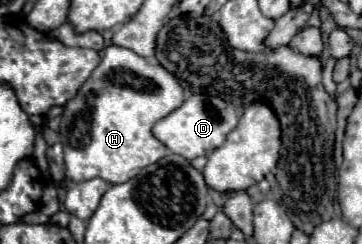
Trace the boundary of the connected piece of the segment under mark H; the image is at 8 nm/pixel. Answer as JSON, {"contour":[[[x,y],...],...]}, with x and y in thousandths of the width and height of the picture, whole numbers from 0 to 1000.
{"contour":[[[301,189],[257,287],[257,311],[224,352],[213,393],[180,426],[180,459],[169,475],[169,590],[180,623],[180,721],[218,754],[251,730],[285,730],[301,754],[340,754],[378,721],[401,680],[428,672],[445,639],[461,631],[461,607],[417,549],[417,525],[434,492],[456,484],[467,459],[506,426],[506,361],[472,295],[456,295],[445,270],[417,270],[401,238],[373,221],[367,205]]]}

